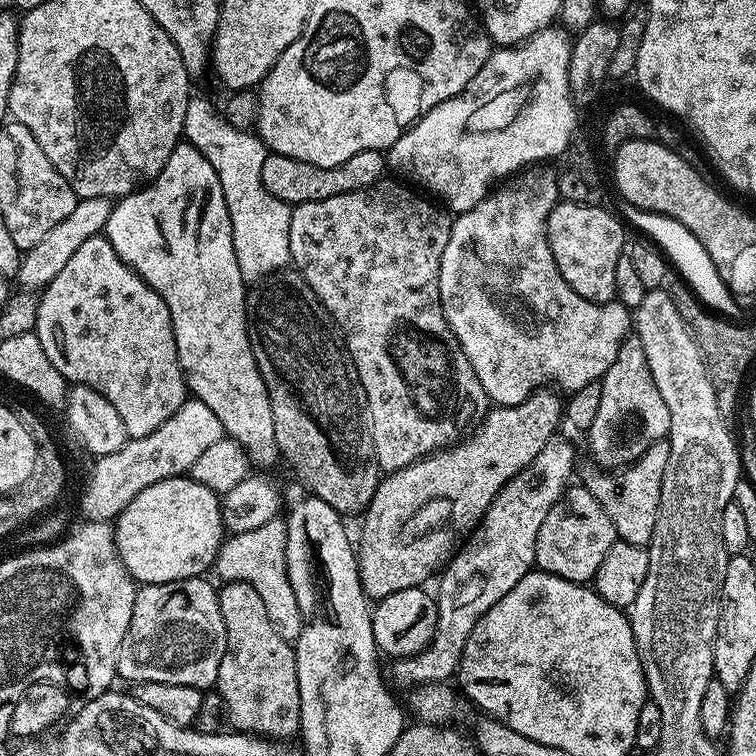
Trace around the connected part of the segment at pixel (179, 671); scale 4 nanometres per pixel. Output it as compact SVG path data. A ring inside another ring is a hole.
M195 576L165 584L142 584L136 589L134 614L118 650L116 675L132 684L170 682L212 690L227 649L228 631L220 609L220 594L208 578Z

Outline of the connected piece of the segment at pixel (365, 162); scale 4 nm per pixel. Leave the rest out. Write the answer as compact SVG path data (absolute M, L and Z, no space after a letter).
M362 150L338 166L323 168L310 162L298 162L298 158L286 158L286 154L269 152L262 162L262 186L282 202L293 206L302 202L314 202L322 198L334 198L334 194L350 194L366 186L374 186L386 176L386 156L381 150Z

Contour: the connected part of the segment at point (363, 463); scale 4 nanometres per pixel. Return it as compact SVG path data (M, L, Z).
M281 270L272 272L263 280L256 281L246 292L248 298L248 337L254 354L254 362L262 374L262 382L266 386L266 394L270 398L270 410L274 414L274 438L276 439L276 451L281 457L284 456L292 463L292 468L304 479L304 484L311 495L316 496L326 506L339 512L341 517L349 518L355 514L363 513L364 509L374 498L374 490L379 486L382 479L382 469L374 454L374 442L372 441L372 430L368 422L368 399L366 390L358 378L358 370L350 358L348 348L344 344L344 337L340 335L340 327L334 322L334 318L322 306L322 302L310 290L308 283L302 279L299 272L295 270Z

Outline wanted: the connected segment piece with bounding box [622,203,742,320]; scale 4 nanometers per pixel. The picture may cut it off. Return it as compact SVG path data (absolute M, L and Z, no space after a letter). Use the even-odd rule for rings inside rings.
M625 203L623 207L623 219L629 225L632 223L640 231L640 234L651 240L667 256L669 264L672 265L677 275L683 277L704 307L727 319L738 320L742 318L740 317L742 310L739 306L741 303L737 300L737 297L732 295L732 291L726 286L721 275L718 274L718 268L711 261L710 254L702 246L702 242L698 242L698 238L694 238L694 234L690 234L690 230L686 230L686 226L682 226L682 222L674 222L674 218L663 216L657 212L647 212L641 208L635 208L634 205L629 203Z

